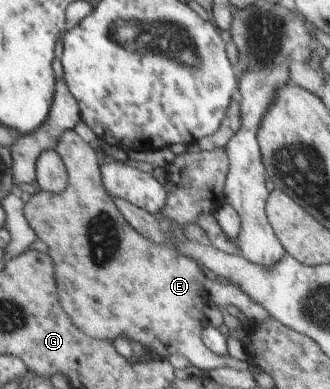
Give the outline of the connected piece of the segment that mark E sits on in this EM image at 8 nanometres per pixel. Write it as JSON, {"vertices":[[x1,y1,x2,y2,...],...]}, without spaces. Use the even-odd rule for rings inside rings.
{"vertices":[[68,128,57,137,54,148,64,164,65,172,67,173,67,184,59,194,42,191,30,194,28,201,23,203,22,213,26,223,36,234,36,237,48,247,48,255,50,256,50,259,53,260,53,271,56,272,57,296,65,315,73,321,73,324,81,332,88,335,88,337,112,342,115,337,118,337,118,335,126,335,127,340,130,341,131,345,136,343,140,344,156,358,169,358,170,355,174,355,175,353,183,355,189,360,192,366,198,369,198,371,202,369,207,371,209,369,226,367,248,370,246,369,246,363,240,361,235,362,231,361,230,358,219,357,219,355,211,352,205,344,200,343,200,327,206,325,206,319,204,319,202,307,204,307,204,301,208,301,208,299,206,299,208,295,202,291,202,277,204,277,204,275,202,275,202,271,200,271,200,266,197,263,194,263,189,257,182,256,173,247,172,241,170,244,154,244,152,240,140,235,140,233,134,231,133,227,129,226,129,222,119,214,113,200,110,199,105,192,101,183,101,163,99,161,99,152,91,143,84,142,84,140,82,140,72,128]]}

